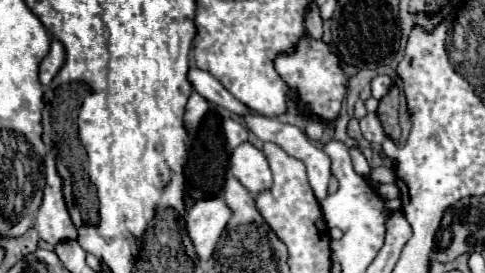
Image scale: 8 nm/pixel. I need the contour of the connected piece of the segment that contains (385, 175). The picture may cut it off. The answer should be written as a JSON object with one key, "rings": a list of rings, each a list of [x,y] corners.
{"rings":[[[381,166],[381,168],[373,170],[371,172],[371,178],[377,180],[379,184],[391,184],[391,182],[395,182],[395,176],[393,176],[391,168],[387,168],[387,166]]]}

